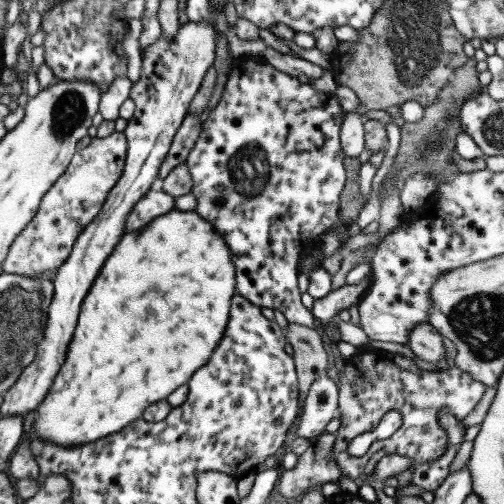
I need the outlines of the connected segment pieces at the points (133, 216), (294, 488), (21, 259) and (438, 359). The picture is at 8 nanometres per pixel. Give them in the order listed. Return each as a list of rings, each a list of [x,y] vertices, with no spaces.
[[[158,186],[151,188],[140,198],[138,204],[132,208],[131,214],[126,218],[124,234],[139,230],[154,218],[174,210],[174,204],[175,198],[172,195],[162,191]]]
[[[322,433],[311,440],[310,446],[299,457],[292,470],[283,470],[278,478],[279,492],[290,502],[297,501],[312,486],[335,482],[341,476],[341,469],[335,462],[332,448],[336,442],[335,433]]]
[[[114,131],[105,138],[92,138],[90,144],[80,151],[76,151],[64,174],[50,187],[42,197],[39,209],[28,226],[16,236],[10,250],[1,266],[1,272],[18,274],[23,278],[39,277],[40,274],[53,274],[59,266],[64,264],[73,249],[76,239],[81,232],[98,216],[104,201],[108,198],[110,189],[122,176],[127,156],[127,140],[123,132]]]
[[[430,324],[414,327],[409,335],[408,345],[418,359],[438,365],[448,365],[444,339]]]

